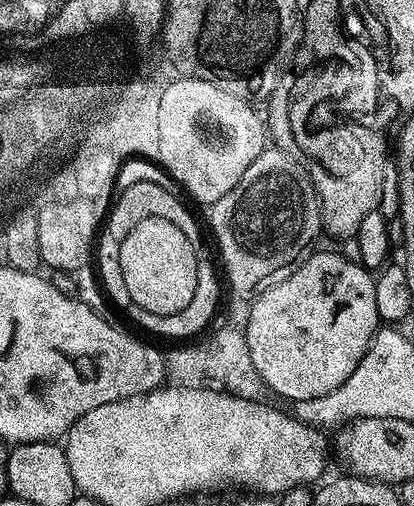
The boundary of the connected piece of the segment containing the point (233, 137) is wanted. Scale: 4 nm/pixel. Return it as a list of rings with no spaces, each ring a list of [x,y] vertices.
[[[181,76],[162,92],[160,105],[155,106],[158,119],[158,133],[155,152],[160,152],[160,161],[164,169],[193,197],[201,201],[205,207],[216,204],[226,191],[234,191],[238,179],[246,175],[246,167],[258,159],[266,148],[266,121],[255,113],[253,106],[238,95],[230,95],[230,91],[222,91],[214,83],[206,83],[202,79]]]

